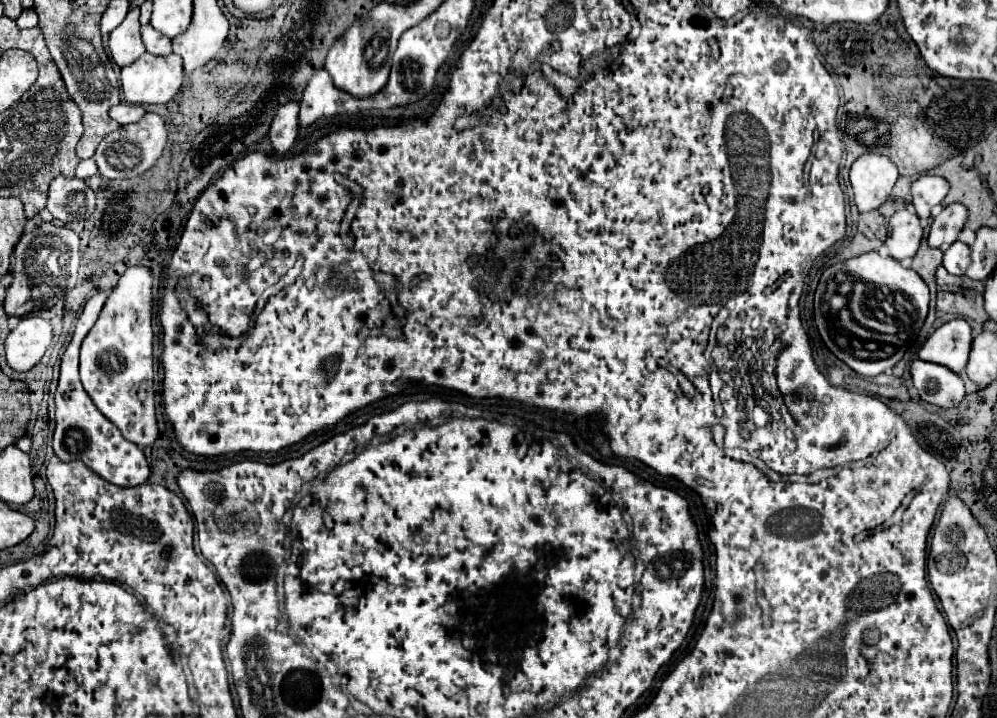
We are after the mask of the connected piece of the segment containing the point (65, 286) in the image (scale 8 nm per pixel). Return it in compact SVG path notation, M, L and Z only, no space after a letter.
M43 223L31 233L25 233L15 245L13 283L9 285L3 309L9 317L25 317L39 309L53 307L77 281L79 269L79 237L63 223Z

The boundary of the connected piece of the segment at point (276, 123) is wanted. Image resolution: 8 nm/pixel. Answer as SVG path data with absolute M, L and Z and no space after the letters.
M289 101L279 107L279 111L271 123L271 129L269 129L269 137L271 137L273 149L277 155L283 155L293 147L293 143L297 139L297 131L299 131L297 115L299 115L297 101Z

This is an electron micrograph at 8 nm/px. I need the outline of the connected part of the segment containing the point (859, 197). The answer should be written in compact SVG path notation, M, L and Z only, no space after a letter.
M877 153L861 155L849 171L853 201L859 213L879 209L893 191L899 173L891 159Z

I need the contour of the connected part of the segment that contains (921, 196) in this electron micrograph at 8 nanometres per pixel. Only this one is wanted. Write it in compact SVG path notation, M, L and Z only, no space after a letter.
M925 175L925 177L919 177L917 181L913 181L913 185L911 185L913 201L911 203L915 207L915 213L921 219L927 219L931 207L939 205L945 199L947 191L949 191L949 183L943 177Z

